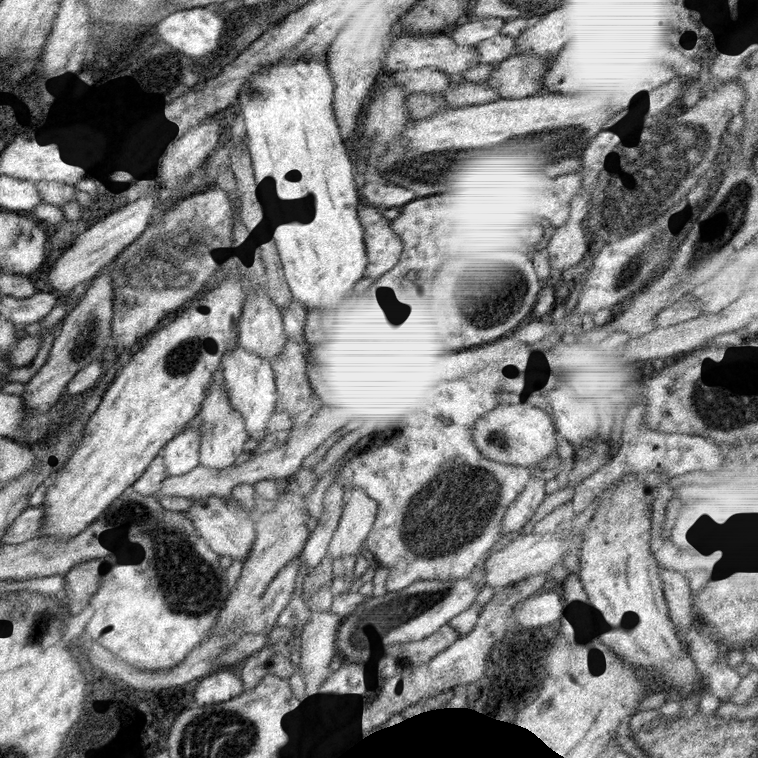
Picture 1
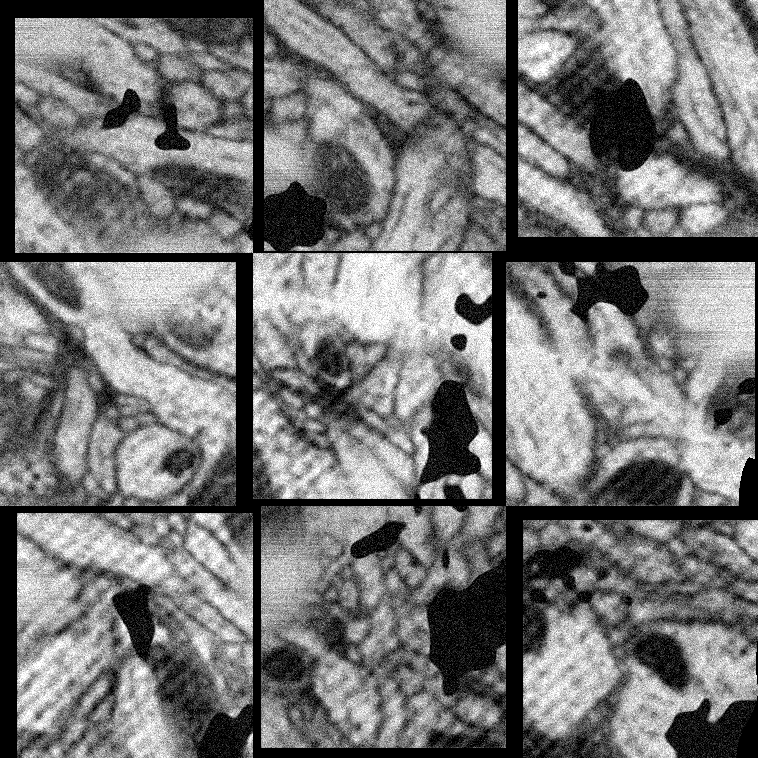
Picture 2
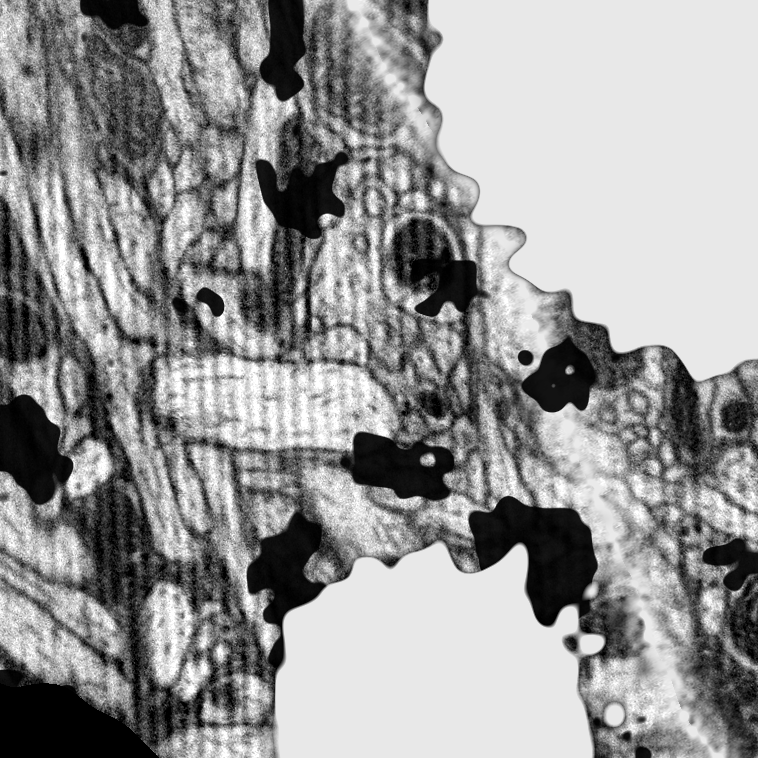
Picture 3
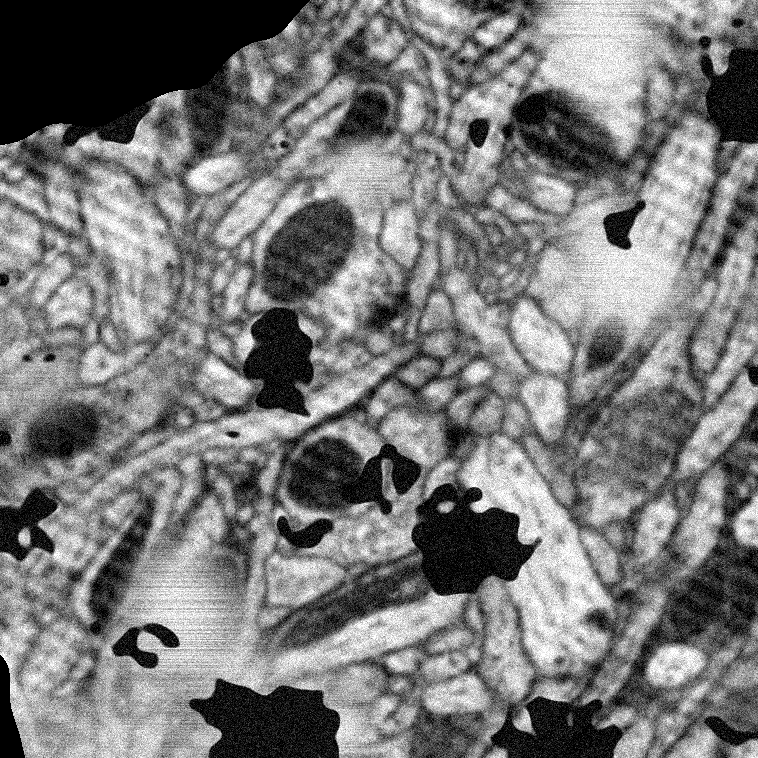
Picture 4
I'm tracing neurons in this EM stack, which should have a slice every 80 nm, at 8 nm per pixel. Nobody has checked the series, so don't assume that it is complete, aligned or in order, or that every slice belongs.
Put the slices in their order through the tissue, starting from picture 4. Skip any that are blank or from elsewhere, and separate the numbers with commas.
4, 1, 3, 2

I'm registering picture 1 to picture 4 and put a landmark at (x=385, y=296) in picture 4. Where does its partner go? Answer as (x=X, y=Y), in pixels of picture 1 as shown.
(x=386, y=453)

